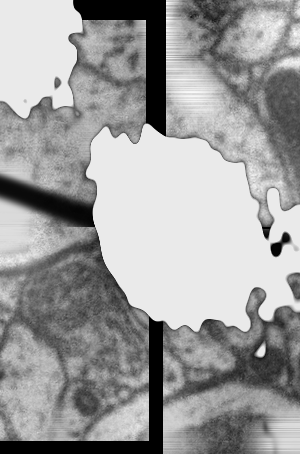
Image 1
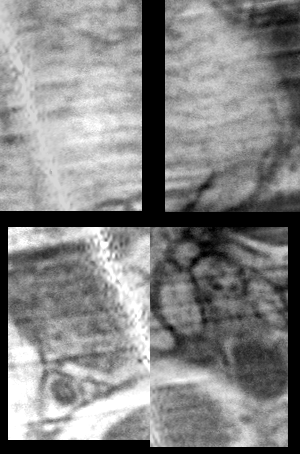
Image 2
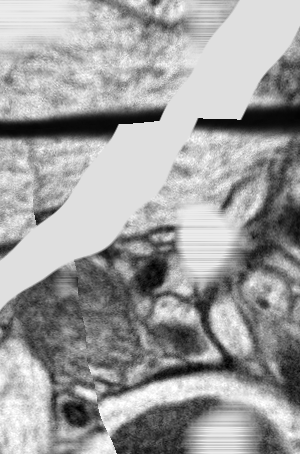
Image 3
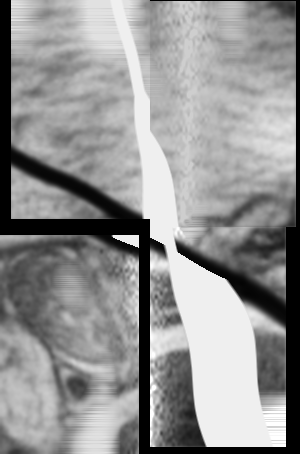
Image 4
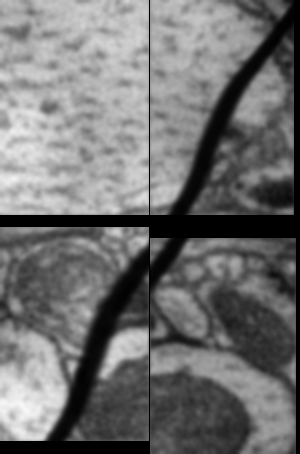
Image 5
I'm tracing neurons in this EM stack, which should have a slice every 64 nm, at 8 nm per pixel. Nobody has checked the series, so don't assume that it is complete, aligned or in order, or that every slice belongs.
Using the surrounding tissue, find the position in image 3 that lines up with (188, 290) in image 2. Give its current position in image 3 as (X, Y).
(237, 308)

